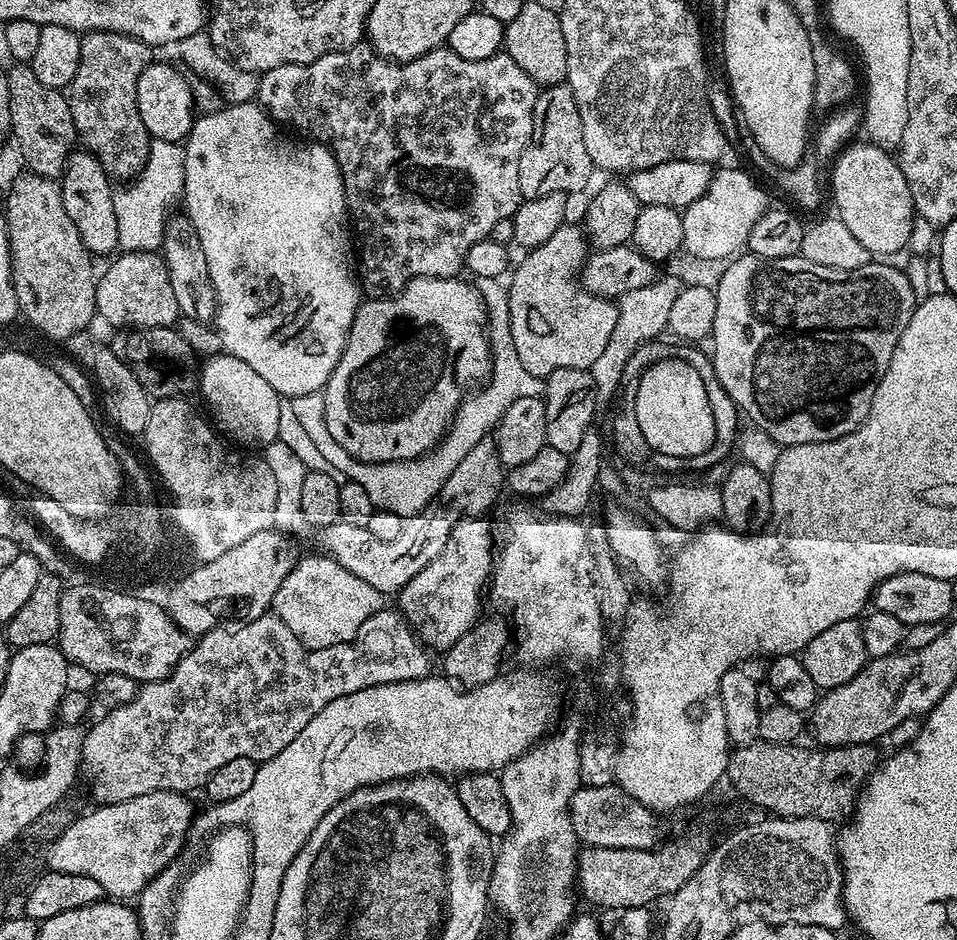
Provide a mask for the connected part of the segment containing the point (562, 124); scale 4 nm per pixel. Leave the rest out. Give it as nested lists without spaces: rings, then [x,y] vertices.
[[[566,82],[549,88],[541,87],[534,102],[532,137],[518,162],[518,186],[521,197],[529,200],[542,198],[542,194],[580,192],[591,182],[592,172],[594,173],[594,165],[590,154],[586,154],[586,138],[582,138],[582,118],[578,114],[578,102],[574,102],[572,88]]]

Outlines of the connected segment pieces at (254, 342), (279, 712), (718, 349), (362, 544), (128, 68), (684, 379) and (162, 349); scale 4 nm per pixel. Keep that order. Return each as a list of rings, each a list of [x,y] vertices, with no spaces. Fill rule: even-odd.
[[[256,102],[228,104],[216,112],[197,115],[182,144],[184,149],[182,205],[184,204],[183,211],[198,234],[198,242],[202,242],[202,254],[206,254],[206,267],[210,270],[210,282],[214,286],[216,295],[214,328],[220,338],[220,348],[227,355],[246,362],[246,366],[250,366],[250,370],[257,372],[261,378],[266,378],[266,382],[270,382],[270,386],[274,386],[274,390],[279,392],[281,397],[291,398],[298,394],[314,394],[321,391],[334,374],[344,353],[352,323],[356,321],[356,312],[362,303],[362,285],[354,267],[354,236],[350,231],[344,183],[332,149],[327,144],[309,142],[304,138],[291,140],[279,131],[283,132],[276,121]]]
[[[396,610],[375,612],[369,620],[362,622],[362,630],[358,630],[358,634],[350,642],[342,642],[338,646],[326,646],[325,648],[308,649],[296,637],[294,630],[290,630],[290,626],[286,626],[286,622],[282,622],[282,618],[278,618],[275,614],[265,614],[239,623],[217,623],[193,643],[192,649],[181,658],[178,666],[174,666],[174,670],[165,680],[150,680],[141,683],[137,687],[135,698],[117,708],[107,709],[103,713],[104,717],[92,729],[89,727],[85,731],[80,766],[83,779],[84,777],[88,779],[88,784],[92,787],[92,796],[96,799],[97,805],[126,802],[126,798],[138,798],[142,794],[150,794],[158,790],[192,794],[195,788],[196,791],[203,789],[210,774],[214,774],[214,770],[226,766],[226,762],[231,762],[234,758],[250,758],[257,762],[263,762],[274,758],[274,754],[286,750],[286,746],[290,746],[290,742],[294,742],[294,738],[298,738],[298,734],[302,734],[306,722],[310,722],[310,718],[314,718],[314,714],[318,714],[318,710],[330,706],[330,702],[334,702],[334,698],[342,698],[346,694],[358,694],[358,690],[366,690],[370,686],[386,686],[390,682],[402,682],[403,680],[423,680],[433,671],[432,660],[428,657],[431,656],[429,649],[424,647],[424,643],[416,637],[412,627],[408,625],[408,621]]]
[[[740,254],[727,265],[728,269],[714,284],[716,306],[714,308],[714,326],[710,337],[710,355],[713,368],[717,374],[717,382],[723,386],[726,394],[733,399],[739,411],[749,416],[751,423],[757,428],[766,430],[770,438],[774,438],[781,446],[789,444],[813,444],[837,440],[850,434],[863,422],[870,406],[874,402],[874,394],[886,374],[886,366],[890,366],[890,358],[894,354],[894,346],[898,346],[898,338],[902,338],[902,330],[912,317],[918,303],[914,290],[910,290],[910,278],[907,271],[898,269],[892,262],[869,262],[858,270],[830,270],[830,266],[818,266],[803,256],[787,256],[777,260],[767,260],[761,256]],[[812,416],[825,416],[828,420],[812,420]]]
[[[486,438],[478,442],[474,450],[470,450],[470,454],[466,454],[466,458],[458,462],[458,466],[454,466],[454,474],[446,478],[442,490],[432,501],[417,516],[407,517],[398,542],[381,542],[380,539],[374,538],[374,534],[370,534],[368,527],[350,526],[350,522],[340,520],[335,524],[327,525],[328,537],[324,540],[325,546],[328,547],[325,548],[327,555],[333,556],[340,566],[350,570],[350,574],[362,578],[362,582],[370,582],[370,586],[374,586],[374,590],[378,590],[381,594],[388,594],[388,592],[398,594],[416,574],[422,574],[422,570],[426,570],[426,566],[430,566],[430,562],[434,562],[438,554],[442,554],[446,540],[450,538],[450,534],[460,520],[483,517],[484,511],[499,498],[500,491],[503,493],[505,488],[506,469],[500,461],[495,439]]]
[[[86,32],[80,38],[78,74],[74,74],[72,83],[66,89],[70,114],[74,118],[79,143],[87,152],[94,154],[94,158],[98,158],[102,170],[106,170],[106,174],[116,182],[135,181],[148,161],[150,137],[146,126],[142,126],[142,114],[138,114],[136,91],[142,70],[153,63],[152,52],[153,49],[138,38],[117,32]]]
[[[667,359],[648,366],[641,376],[635,400],[638,429],[649,449],[676,452],[677,462],[687,462],[688,452],[708,448],[712,440],[712,412],[708,412],[711,398],[704,400],[706,396],[700,375],[686,361]]]
[[[175,327],[130,328],[115,333],[110,350],[131,370],[150,398],[187,397],[198,388],[198,353]]]

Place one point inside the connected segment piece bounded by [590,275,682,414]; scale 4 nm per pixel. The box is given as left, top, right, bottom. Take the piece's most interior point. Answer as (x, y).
(642, 314)

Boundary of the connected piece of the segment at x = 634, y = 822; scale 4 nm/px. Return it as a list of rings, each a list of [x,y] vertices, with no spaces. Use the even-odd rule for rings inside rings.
[[[613,782],[606,786],[581,787],[574,794],[570,802],[570,818],[574,822],[576,839],[581,845],[593,848],[629,848],[630,850],[652,850],[657,847],[660,840],[660,824],[657,813],[652,812],[638,798],[630,798],[626,790],[622,790],[619,784]]]

